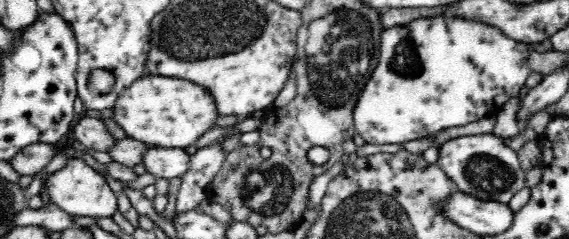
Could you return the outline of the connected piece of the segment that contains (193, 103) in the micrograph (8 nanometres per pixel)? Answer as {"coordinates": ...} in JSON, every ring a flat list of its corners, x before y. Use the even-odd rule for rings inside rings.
{"coordinates":[[143,76,120,93,112,107,114,121,128,138,148,144,150,148,184,148,194,145,218,119,214,96,192,81,163,76]]}

